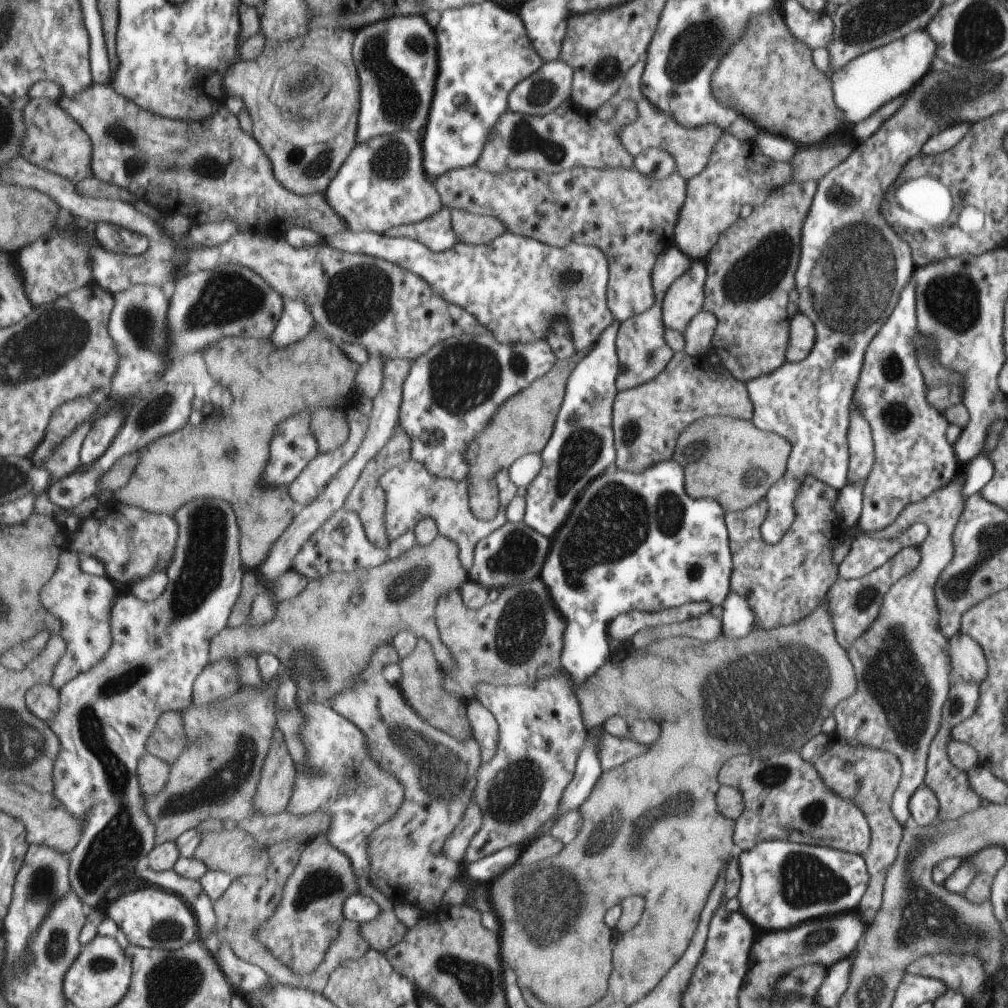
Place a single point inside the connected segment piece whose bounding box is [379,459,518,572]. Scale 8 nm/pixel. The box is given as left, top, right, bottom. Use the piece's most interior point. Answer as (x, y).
(414, 494)

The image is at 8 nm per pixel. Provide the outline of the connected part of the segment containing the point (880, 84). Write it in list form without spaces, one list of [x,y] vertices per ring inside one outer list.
[[[926,30],[913,31],[892,44],[886,44],[858,56],[850,68],[840,68],[832,74],[834,96],[838,96],[838,109],[846,112],[847,129],[862,123],[881,110],[886,104],[905,95],[916,82],[932,70],[932,62],[937,56],[937,44]]]

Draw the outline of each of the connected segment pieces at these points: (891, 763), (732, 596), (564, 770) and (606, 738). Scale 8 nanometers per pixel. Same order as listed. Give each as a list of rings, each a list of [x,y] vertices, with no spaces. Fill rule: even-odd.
[[[821,733],[819,737],[810,740],[801,749],[800,754],[804,760],[816,766],[822,778],[824,778],[825,784],[834,793],[852,800],[853,804],[860,808],[861,812],[868,818],[869,828],[873,832],[873,841],[869,851],[863,857],[868,863],[869,876],[872,877],[872,882],[870,882],[868,893],[857,910],[863,920],[871,924],[882,908],[886,876],[899,858],[900,845],[904,840],[904,828],[894,817],[892,810],[893,797],[901,785],[904,766],[901,765],[900,758],[893,753],[866,745],[850,745],[837,733],[831,735]]]
[[[730,591],[728,598],[721,605],[723,608],[723,636],[737,640],[746,637],[753,631],[755,615],[748,598],[737,591]]]
[[[558,664],[558,668],[564,671],[556,671],[547,675],[545,679],[540,679],[534,685],[479,685],[476,692],[476,700],[479,701],[493,716],[499,727],[499,742],[495,756],[486,764],[482,764],[480,774],[477,777],[478,787],[474,792],[474,797],[471,803],[474,803],[482,810],[483,826],[481,830],[473,837],[468,847],[468,854],[464,859],[464,864],[476,863],[478,860],[485,859],[488,856],[494,855],[503,849],[509,848],[511,845],[522,845],[529,837],[534,836],[547,824],[561,807],[561,801],[568,787],[568,784],[574,779],[577,761],[580,759],[582,748],[585,745],[585,740],[588,736],[588,727],[583,722],[583,713],[577,695],[573,690],[573,680],[570,674]]]
[[[606,732],[601,739],[599,758],[604,771],[621,766],[630,760],[647,754],[650,746],[636,743],[633,739],[618,739]]]

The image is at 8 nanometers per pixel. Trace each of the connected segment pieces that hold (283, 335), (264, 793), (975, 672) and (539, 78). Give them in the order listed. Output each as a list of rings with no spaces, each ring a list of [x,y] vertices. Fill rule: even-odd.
[[[300,299],[286,300],[285,316],[272,336],[278,346],[296,346],[317,327],[310,308]]]
[[[279,728],[265,763],[263,778],[257,793],[257,812],[276,815],[289,811],[297,784],[297,762],[293,758],[284,732]]]
[[[958,632],[950,639],[951,664],[955,672],[964,681],[973,681],[979,685],[987,678],[988,662],[981,645],[973,637]]]
[[[560,59],[545,63],[539,71],[514,88],[513,94],[509,97],[510,110],[530,117],[543,116],[557,111],[559,107],[570,103],[575,75],[574,70]]]

